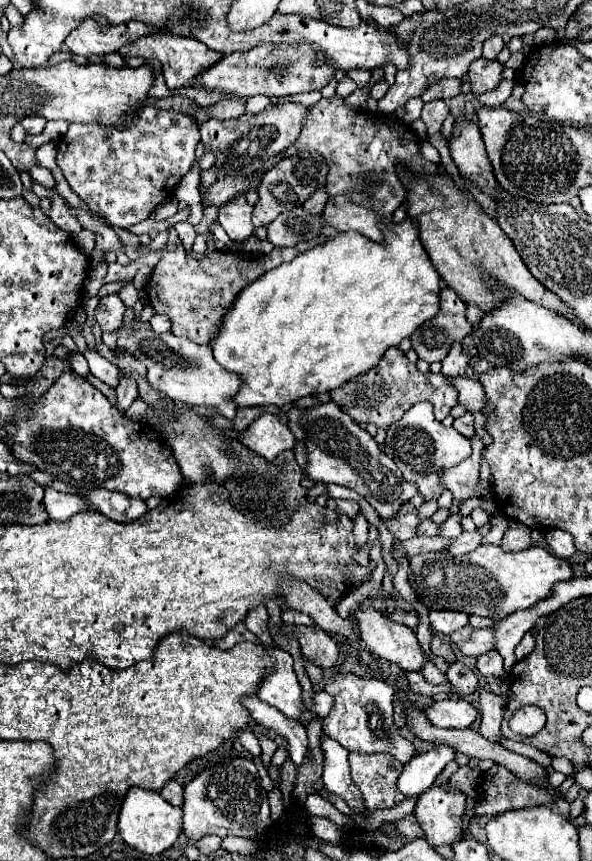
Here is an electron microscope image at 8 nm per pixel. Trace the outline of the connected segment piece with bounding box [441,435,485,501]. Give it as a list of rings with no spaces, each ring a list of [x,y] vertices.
[[[475,435],[475,441],[471,441],[473,453],[469,459],[461,461],[461,465],[455,465],[453,469],[441,471],[441,483],[453,493],[453,499],[465,501],[473,495],[473,487],[479,481],[479,453],[485,449],[485,443],[481,437]]]

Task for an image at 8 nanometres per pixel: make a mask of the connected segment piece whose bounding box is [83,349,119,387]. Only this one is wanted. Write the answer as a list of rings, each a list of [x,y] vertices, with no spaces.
[[[87,349],[83,355],[85,355],[85,359],[89,363],[89,369],[91,369],[91,373],[95,377],[99,377],[109,387],[111,385],[115,387],[119,383],[119,371],[117,371],[117,367],[111,361],[107,361],[105,357],[101,357],[95,349]]]

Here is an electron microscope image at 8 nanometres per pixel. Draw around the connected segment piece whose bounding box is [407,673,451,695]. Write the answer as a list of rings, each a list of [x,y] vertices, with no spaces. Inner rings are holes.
[[[407,673],[407,681],[411,691],[419,693],[419,695],[437,695],[437,693],[447,693],[451,689],[451,685],[431,685],[425,681],[425,677],[421,673]]]

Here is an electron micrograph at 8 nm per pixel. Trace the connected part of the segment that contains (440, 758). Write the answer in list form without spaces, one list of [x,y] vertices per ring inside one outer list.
[[[437,745],[435,749],[413,757],[403,773],[397,779],[397,789],[409,799],[409,797],[417,797],[421,793],[425,793],[435,779],[439,777],[439,773],[445,769],[445,765],[455,757],[455,751],[451,747],[445,745]]]

